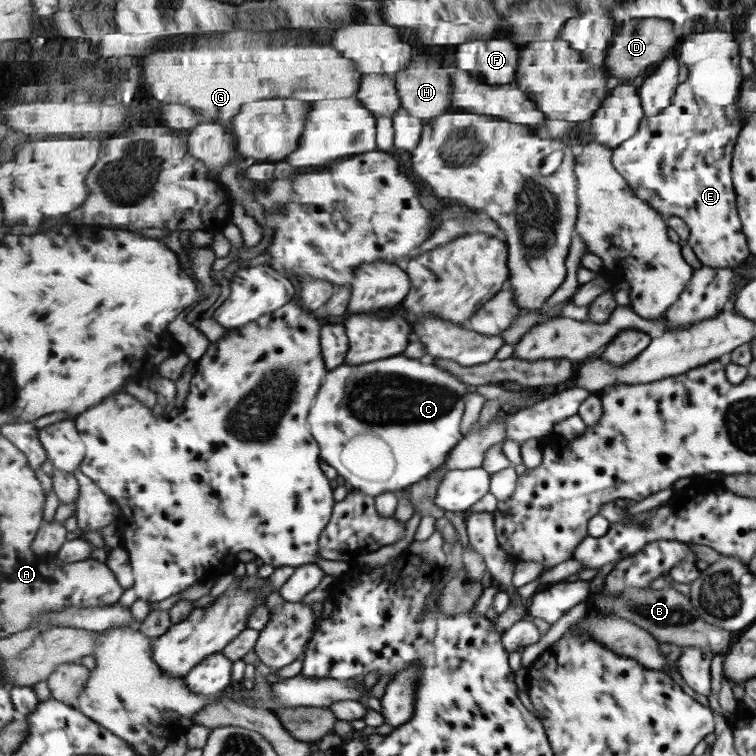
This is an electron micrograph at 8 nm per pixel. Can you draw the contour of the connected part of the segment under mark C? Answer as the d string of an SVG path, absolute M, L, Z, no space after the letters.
M397 356L397 358L385 358L383 362L371 362L371 364L363 364L363 366L347 366L345 364L345 366L339 366L335 370L330 370L326 376L327 378L323 381L322 388L318 392L318 397L315 398L315 410L310 412L311 432L319 443L322 460L336 468L341 480L348 482L355 491L363 491L364 494L377 498L386 492L403 491L412 485L418 485L418 482L429 477L433 470L437 470L444 464L447 457L450 456L450 451L462 441L461 424L463 424L465 408L467 408L467 396L471 394L471 390L465 381L459 380L459 377L453 376L451 372L447 372L433 363L423 364L419 359Z

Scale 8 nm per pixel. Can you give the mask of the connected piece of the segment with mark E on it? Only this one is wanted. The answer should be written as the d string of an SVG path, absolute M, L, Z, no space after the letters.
M712 28L711 32L709 32L709 30L698 32L697 29L693 29L692 34L687 34L685 37L680 38L676 54L678 54L688 67L687 80L680 84L677 94L675 94L675 98L673 98L673 104L671 104L669 108L661 111L659 115L652 117L646 116L641 121L638 133L633 136L633 138L614 148L614 166L615 169L627 179L627 182L630 183L635 194L645 200L645 202L648 202L651 207L654 207L663 218L681 217L690 226L690 237L686 243L697 253L699 260L701 260L704 265L713 268L735 269L742 264L743 260L751 256L749 246L746 242L746 235L742 233L741 219L738 217L735 208L735 188L733 188L733 178L731 178L733 148L735 148L735 138L737 138L737 134L739 134L739 118L735 116L735 114L739 114L739 112L735 112L735 110L738 108L739 84L741 84L741 74L739 74L739 66L737 66L737 60L739 60L737 44L735 44L731 32L725 32L725 30L720 30L720 28Z

